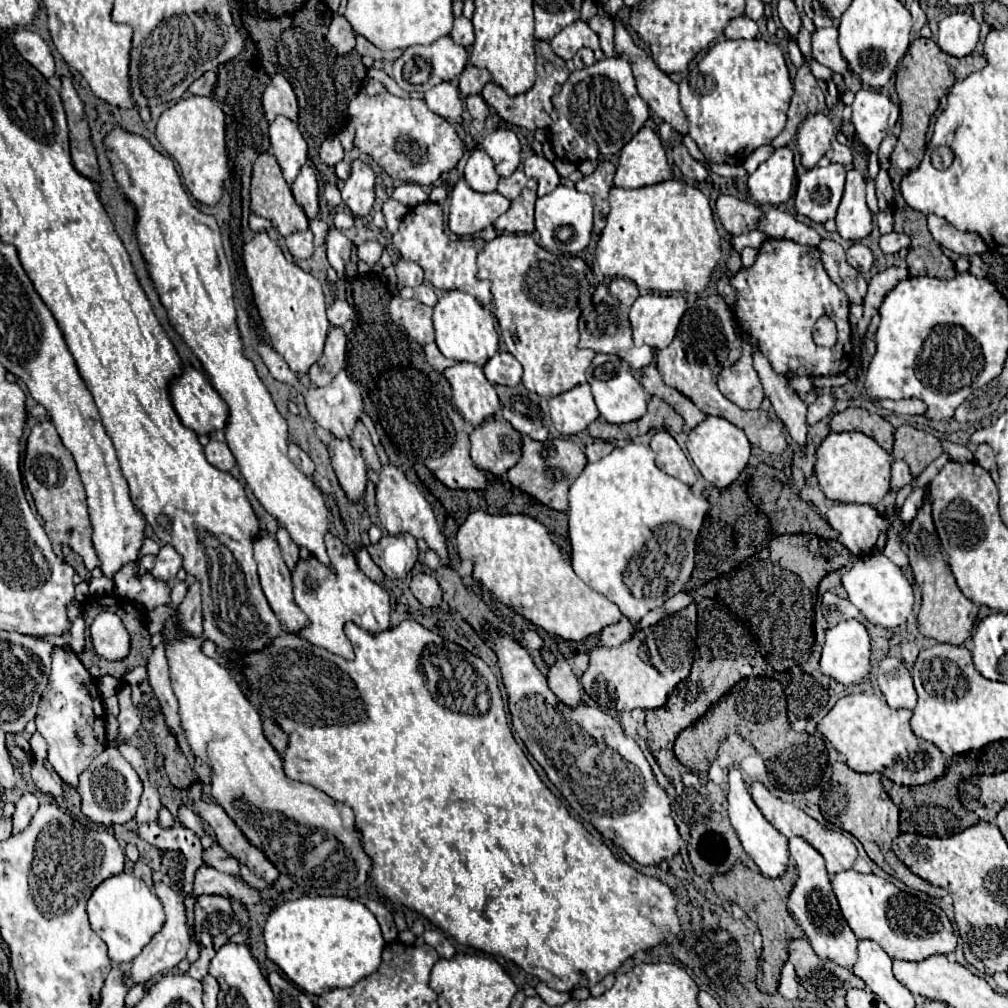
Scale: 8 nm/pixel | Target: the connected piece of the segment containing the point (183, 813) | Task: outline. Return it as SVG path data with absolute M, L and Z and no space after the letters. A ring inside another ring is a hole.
M182 805L180 811L178 811L178 817L180 817L180 821L182 821L188 829L192 829L192 831L196 833L198 839L202 839L202 837L206 835L204 825L202 825L202 819L190 809L190 805Z

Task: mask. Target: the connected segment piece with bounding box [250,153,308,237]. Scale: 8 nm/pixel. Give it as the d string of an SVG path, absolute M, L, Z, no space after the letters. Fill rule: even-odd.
M260 153L258 159L252 165L252 183L250 183L250 209L254 215L260 215L264 219L270 219L272 225L280 231L280 235L288 237L296 231L308 229L308 219L302 211L302 207L294 201L290 185L284 181L280 165L274 155Z

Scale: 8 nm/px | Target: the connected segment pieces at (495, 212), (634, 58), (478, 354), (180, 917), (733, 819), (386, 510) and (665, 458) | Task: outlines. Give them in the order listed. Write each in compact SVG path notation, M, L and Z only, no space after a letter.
M460 179L452 193L450 203L450 231L456 235L472 235L482 231L484 227L492 225L502 213L510 209L510 199L500 195L498 191L492 193L476 193L468 187L464 179Z
M614 19L614 51L618 55L624 55L628 57L630 65L632 65L632 71L634 71L634 77L638 81L638 91L642 95L642 99L648 103L648 107L660 117L664 119L666 123L670 123L678 133L688 133L688 121L686 121L686 115L680 107L680 101L678 101L678 85L664 73L658 69L656 61L642 49L638 47L634 41L632 41L632 35L628 31L628 27L624 23L620 23L618 19Z
M448 291L438 299L434 307L434 329L436 329L436 345L448 359L470 361L482 367L490 357L498 353L500 341L494 329L494 317L486 315L482 305L464 291Z
M156 883L154 885L154 891L156 895L160 897L160 901L164 903L164 911L166 911L166 923L162 927L162 931L144 947L144 951L132 961L132 967L128 969L126 973L126 985L132 987L132 985L138 985L138 983L146 983L150 979L154 979L158 973L166 973L168 969L174 969L184 957L186 957L186 951L188 951L188 945L190 945L190 935L186 931L186 907L184 907L184 897L182 895L176 895L174 889L170 889L168 885L164 883Z
M732 769L730 771L730 779L728 779L728 785L730 785L730 793L728 793L728 815L730 815L730 823L732 827L736 829L738 837L740 837L740 843L744 847L744 851L752 857L752 861L760 867L762 875L764 877L770 877L770 879L776 879L780 875L784 875L784 871L788 869L788 861L790 861L790 853L788 853L788 839L776 831L766 819L764 815L760 813L760 809L756 807L756 803L752 801L746 785L744 785L744 779L742 779L742 773L738 769Z
M384 465L382 467L380 483L378 483L378 489L376 489L376 503L378 503L380 521L382 521L384 529L390 535L410 533L416 539L424 539L428 543L428 547L440 557L442 567L450 567L450 557L448 557L448 551L446 551L446 539L442 537L442 533L440 533L440 529L436 525L430 503L416 489L416 485L406 479L406 475L398 467L394 467L394 465Z
M664 429L656 431L656 435L650 441L650 447L656 453L656 465L660 471L680 479L686 485L696 483L696 473L694 473L688 457L684 455L680 445L674 441L674 437L668 431L664 431Z

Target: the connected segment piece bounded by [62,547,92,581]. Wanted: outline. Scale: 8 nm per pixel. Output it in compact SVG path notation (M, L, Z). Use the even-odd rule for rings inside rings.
M63 547L62 551L65 561L74 568L76 573L79 574L79 576L84 579L84 581L90 581L90 579L92 579L92 575L88 573L88 570L86 569L80 556L69 549L69 547Z

